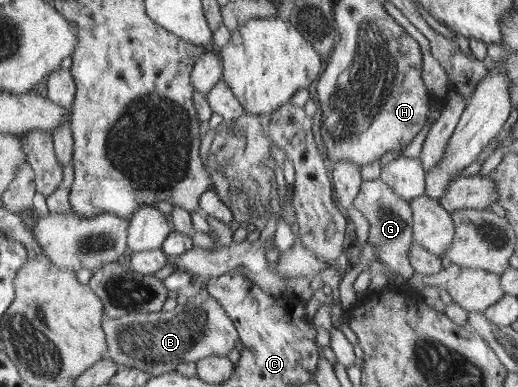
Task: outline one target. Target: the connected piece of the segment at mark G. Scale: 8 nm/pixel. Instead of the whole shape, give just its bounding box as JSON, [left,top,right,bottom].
[352,178,413,280]

